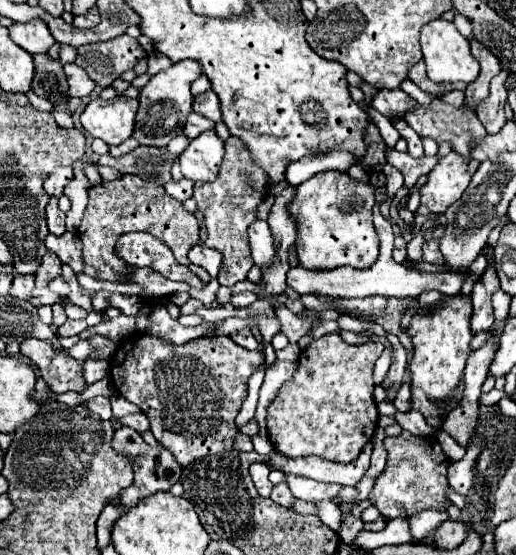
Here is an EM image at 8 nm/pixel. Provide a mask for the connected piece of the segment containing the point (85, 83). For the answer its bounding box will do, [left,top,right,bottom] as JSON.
[65,64,95,98]

